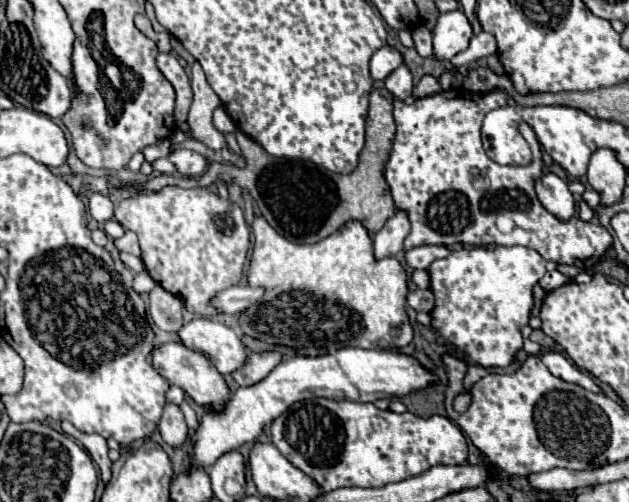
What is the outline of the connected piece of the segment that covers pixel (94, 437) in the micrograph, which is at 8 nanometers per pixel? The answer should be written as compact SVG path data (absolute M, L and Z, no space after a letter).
M68 420L62 422L62 430L70 436L74 436L78 442L82 442L82 446L88 450L88 454L92 456L92 460L100 466L100 474L102 474L102 482L108 484L108 478L110 478L110 458L108 458L108 444L106 440L100 436L100 434L84 434L80 430L76 430Z

